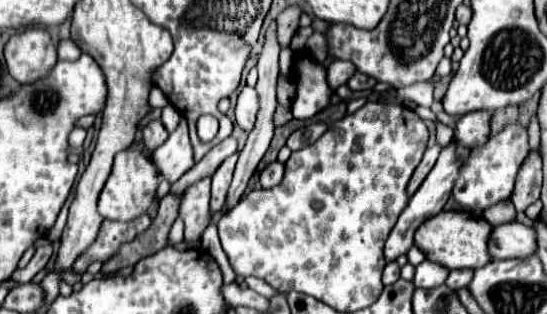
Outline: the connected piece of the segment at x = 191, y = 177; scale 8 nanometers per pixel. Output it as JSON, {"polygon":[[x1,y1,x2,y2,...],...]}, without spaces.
{"polygon":[[228,137,228,139,224,139,222,143,218,143,216,147,212,147,212,149,204,155,202,161,198,161,190,171,186,171,176,183,170,185,170,193,182,197,182,195,186,193,186,189,188,189,190,185,194,185,196,181,200,181,200,179,204,179,204,177,212,177,212,175,216,173,218,165,220,165,226,157,230,157,232,153,236,153,236,147,238,147,238,141,236,141,234,137]]}

